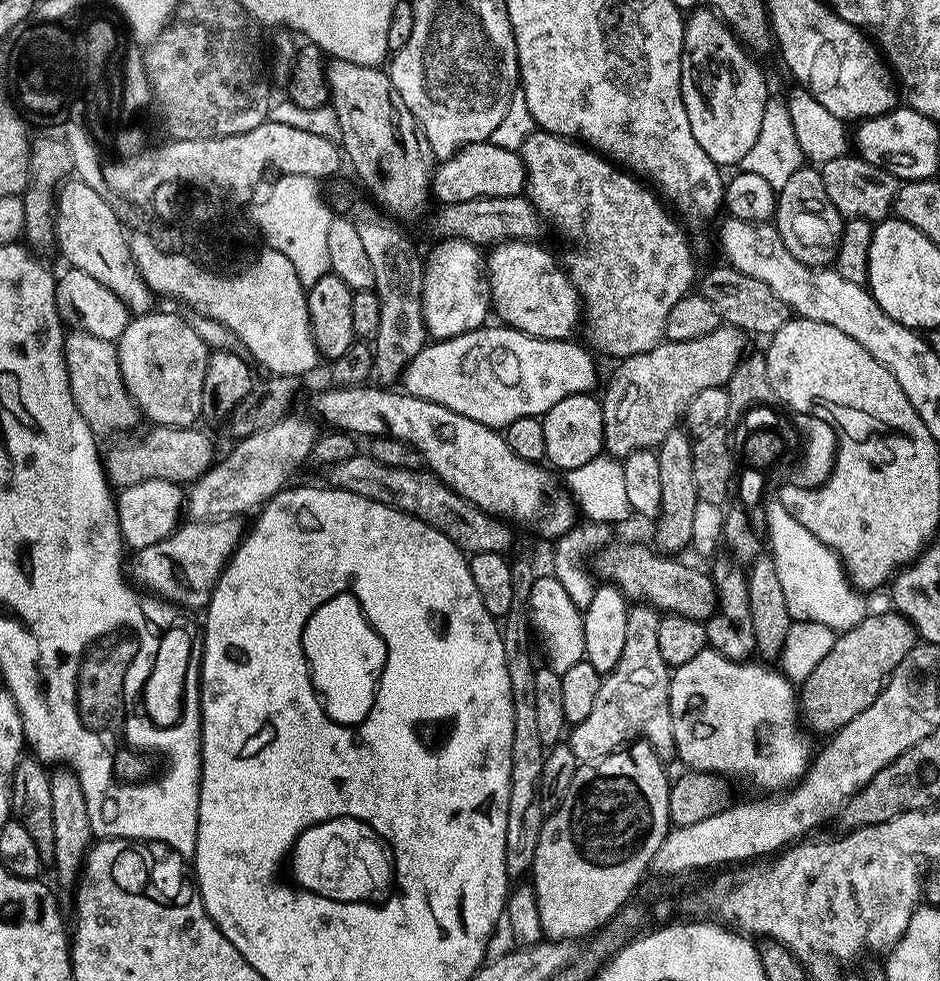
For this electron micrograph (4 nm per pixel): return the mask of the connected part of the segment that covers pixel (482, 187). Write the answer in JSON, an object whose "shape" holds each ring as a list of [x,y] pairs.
{"shape":[[[488,140],[468,144],[460,148],[449,160],[439,161],[432,173],[433,197],[440,204],[470,202],[474,198],[506,198],[525,191],[528,175],[519,151],[511,152],[502,146],[494,146]]]}

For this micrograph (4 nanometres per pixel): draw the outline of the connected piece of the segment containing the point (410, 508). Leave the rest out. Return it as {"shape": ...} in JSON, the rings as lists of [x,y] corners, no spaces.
{"shape":[[[357,454],[338,460],[327,469],[327,483],[333,488],[341,488],[350,494],[362,494],[362,498],[370,498],[374,502],[382,502],[399,512],[410,514],[422,522],[426,522],[434,530],[446,534],[454,546],[458,546],[465,554],[508,554],[512,548],[512,532],[507,528],[503,519],[491,516],[489,512],[483,512],[478,506],[474,506],[466,498],[462,498],[446,482],[434,475],[431,470],[419,468],[418,470],[398,470],[394,466],[382,466],[373,456],[367,454]]]}

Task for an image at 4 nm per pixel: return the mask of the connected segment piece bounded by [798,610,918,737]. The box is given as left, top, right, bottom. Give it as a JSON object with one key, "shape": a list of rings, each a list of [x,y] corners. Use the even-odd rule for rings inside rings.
{"shape":[[[873,611],[865,620],[858,622],[858,626],[839,633],[826,658],[799,685],[799,715],[817,737],[834,734],[846,726],[846,722],[858,718],[858,714],[878,698],[898,662],[902,662],[902,658],[906,658],[918,643],[915,626],[899,612],[887,611]]]}

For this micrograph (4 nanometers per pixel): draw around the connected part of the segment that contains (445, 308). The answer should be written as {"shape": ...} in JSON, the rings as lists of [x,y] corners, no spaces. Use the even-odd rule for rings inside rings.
{"shape":[[[442,240],[435,245],[432,253],[427,253],[424,260],[424,285],[422,286],[422,314],[424,325],[428,328],[429,337],[433,341],[453,340],[476,328],[485,327],[487,316],[490,316],[490,297],[488,281],[486,279],[486,264],[482,259],[482,252],[477,245],[468,240]]]}

